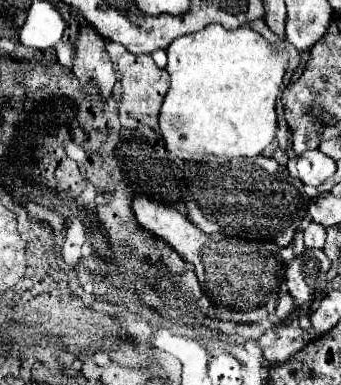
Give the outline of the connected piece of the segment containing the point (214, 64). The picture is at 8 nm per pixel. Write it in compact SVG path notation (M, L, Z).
M208 25L206 29L190 35L182 35L166 47L168 63L166 71L170 73L170 87L164 95L160 107L158 125L166 141L166 149L182 159L202 163L206 155L214 157L256 157L260 155L276 137L276 97L278 87L284 77L288 57L284 51L268 45L256 31L250 27L238 27L234 31L224 29L222 25Z

